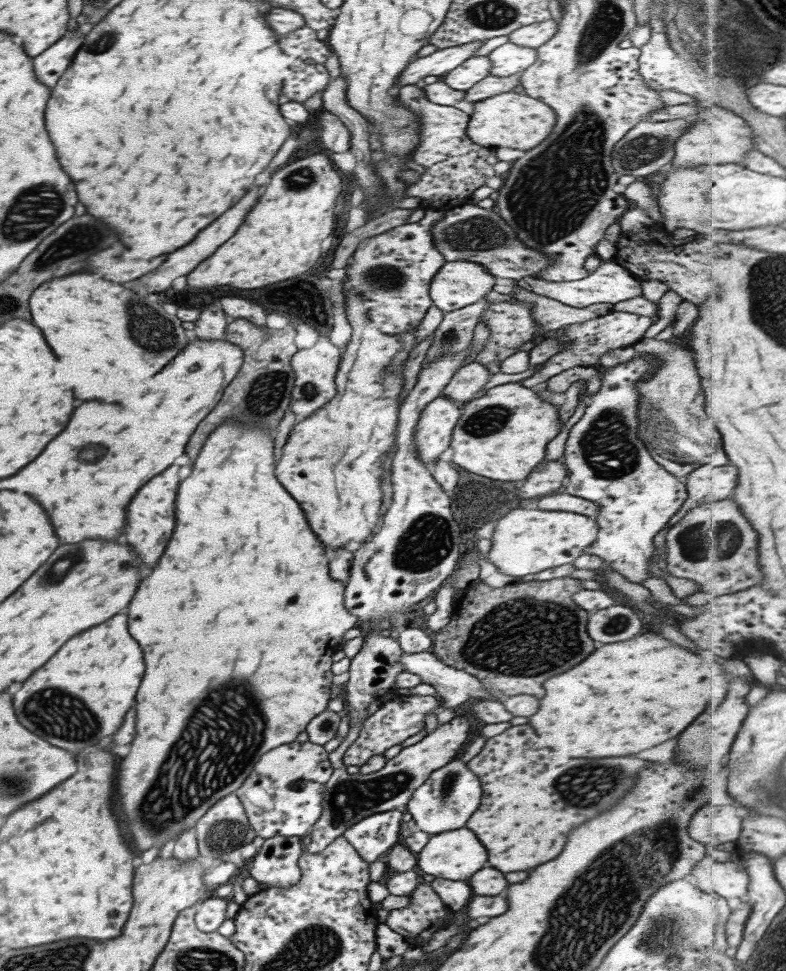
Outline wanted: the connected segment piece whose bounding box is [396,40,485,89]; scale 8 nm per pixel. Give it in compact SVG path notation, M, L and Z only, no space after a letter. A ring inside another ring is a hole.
M475 40L475 42L467 42L461 46L444 48L435 50L433 53L417 57L407 63L405 69L399 73L397 77L396 89L407 84L421 83L425 76L439 76L453 70L459 66L464 60L473 56L474 52L480 47L483 42Z

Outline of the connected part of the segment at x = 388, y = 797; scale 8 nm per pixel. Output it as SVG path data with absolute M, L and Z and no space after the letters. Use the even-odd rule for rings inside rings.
M458 712L449 722L436 726L431 733L427 733L415 744L399 749L399 753L385 761L379 770L366 775L359 772L348 774L345 771L346 766L341 764L341 754L345 748L343 744L329 752L332 773L325 783L321 813L308 833L311 838L309 844L304 847L305 852L318 854L359 820L406 804L415 788L419 788L436 768L441 768L455 758L457 750L467 740L467 732L471 724L465 715L469 717L467 713Z

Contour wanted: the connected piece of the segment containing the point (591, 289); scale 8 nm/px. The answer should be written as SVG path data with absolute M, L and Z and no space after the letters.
M614 260L600 262L595 270L581 280L547 282L547 280L539 280L534 276L526 276L516 280L515 284L533 292L533 294L547 296L547 298L557 300L557 302L571 306L571 308L583 308L592 304L615 304L616 302L629 300L629 298L642 296L640 281Z

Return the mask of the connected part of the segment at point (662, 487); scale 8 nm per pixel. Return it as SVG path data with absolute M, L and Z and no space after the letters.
M635 355L632 360L615 367L603 367L599 370L600 386L595 394L586 396L584 390L581 399L587 402L583 415L573 424L564 443L561 456L562 464L567 470L568 482L564 493L595 502L599 509L591 516L599 526L600 534L595 541L587 545L585 554L599 556L607 568L617 572L631 584L641 584L643 580L653 578L649 573L649 560L653 556L653 536L681 507L686 497L686 488L680 480L666 472L661 465L651 459L647 450L637 439L637 383L647 378L653 371L655 362L651 356Z

